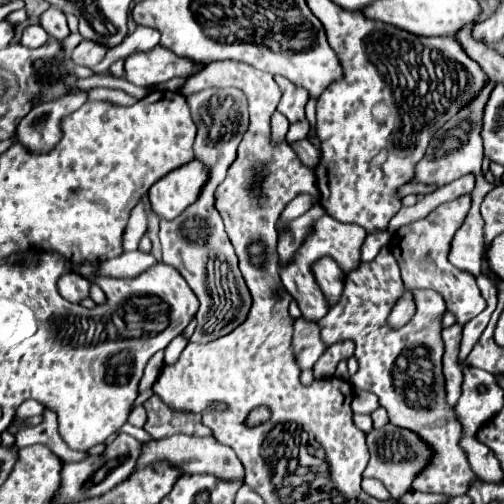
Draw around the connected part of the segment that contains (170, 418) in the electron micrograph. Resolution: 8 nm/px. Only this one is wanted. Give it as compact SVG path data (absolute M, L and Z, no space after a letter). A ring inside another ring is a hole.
M152 395L144 409L148 411L148 421L144 425L144 431L152 439L164 439L170 435L192 435L192 437L210 437L212 431L200 423L200 415L190 413L178 413L166 407L158 395Z

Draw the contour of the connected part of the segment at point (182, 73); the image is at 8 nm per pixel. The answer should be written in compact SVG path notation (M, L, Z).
M156 45L152 51L136 51L136 55L126 59L126 79L138 87L160 85L174 77L190 77L202 69L204 63L172 55L162 45Z

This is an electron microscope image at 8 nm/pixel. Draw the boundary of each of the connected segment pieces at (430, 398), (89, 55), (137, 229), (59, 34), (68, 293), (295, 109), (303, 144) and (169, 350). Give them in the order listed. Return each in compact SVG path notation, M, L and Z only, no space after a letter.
M384 247L374 261L360 263L356 271L344 277L344 293L336 307L332 307L320 321L324 345L336 341L352 339L356 343L354 357L358 359L358 375L350 377L350 383L358 389L376 393L380 405L388 411L390 423L416 431L434 451L432 463L416 477L414 489L424 493L446 493L464 495L468 483L474 481L474 473L466 461L464 451L458 447L460 423L454 411L446 405L444 375L442 375L442 315L446 313L444 299L430 289L416 291L416 315L402 329L392 329L386 317L394 301L402 295L404 285L400 279L400 269Z
M82 41L74 53L72 53L72 59L78 63L78 65L86 65L86 67L94 67L98 65L104 55L108 53L108 47L100 47L98 43L92 43L92 41Z
M138 203L128 219L128 225L124 229L124 251L138 249L138 241L142 239L146 231L146 213L144 213L144 203Z
M50 7L48 11L44 11L44 15L40 17L40 23L52 37L56 37L60 41L70 35L70 29L66 25L66 15L60 13L60 9L56 9L56 7Z
M70 271L70 273L66 273L66 275L60 277L60 281L58 281L58 291L60 291L60 295L62 295L66 301L70 301L70 303L80 303L82 299L88 297L90 285L92 285L92 283L88 283L86 277L78 275L76 271Z
M278 75L274 77L274 81L278 83L278 87L280 87L280 91L282 91L282 99L280 99L278 111L280 111L290 123L302 121L302 119L304 119L304 105L306 105L306 99L308 99L308 91L298 89L294 83L290 83L288 79L278 77Z
M302 139L302 141L296 141L296 143L290 143L290 147L296 151L298 159L300 159L308 169L316 169L316 163L320 161L320 151L318 151L308 139Z
M178 335L168 347L166 347L166 365L172 365L172 363L176 363L178 361L178 357L180 357L180 353L184 351L184 347L186 347L186 339L182 337L182 335Z

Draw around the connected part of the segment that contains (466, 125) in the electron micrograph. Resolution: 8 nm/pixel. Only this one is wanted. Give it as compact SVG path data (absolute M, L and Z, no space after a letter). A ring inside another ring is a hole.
M488 83L482 91L480 97L476 97L468 107L460 109L456 117L452 117L442 129L436 131L436 135L432 137L432 143L428 145L428 151L424 155L424 159L416 165L414 171L414 181L416 183L426 183L426 185L434 185L434 187L444 187L448 183L452 183L454 179L466 175L466 173L474 173L476 177L480 177L480 167L482 167L482 139L480 139L480 129L482 129L482 109L488 101L488 95L492 91L492 83Z

